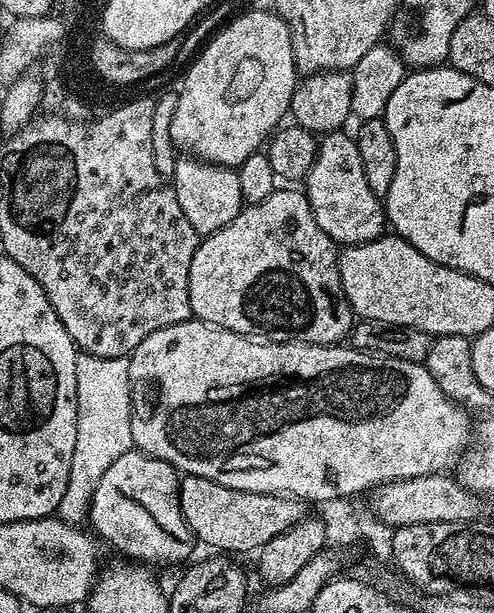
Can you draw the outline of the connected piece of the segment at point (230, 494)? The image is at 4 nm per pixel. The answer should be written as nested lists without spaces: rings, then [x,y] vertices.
[[[184,476],[179,483],[179,506],[181,507],[181,515],[185,519],[185,523],[191,529],[194,540],[196,542],[204,541],[207,545],[212,545],[212,550],[222,551],[227,555],[235,555],[231,553],[247,553],[258,551],[263,548],[265,543],[269,543],[269,539],[273,539],[273,535],[281,535],[281,531],[285,531],[300,521],[305,515],[304,502],[278,493],[250,493],[249,491],[237,491],[225,487],[216,481],[210,481],[204,477]]]

